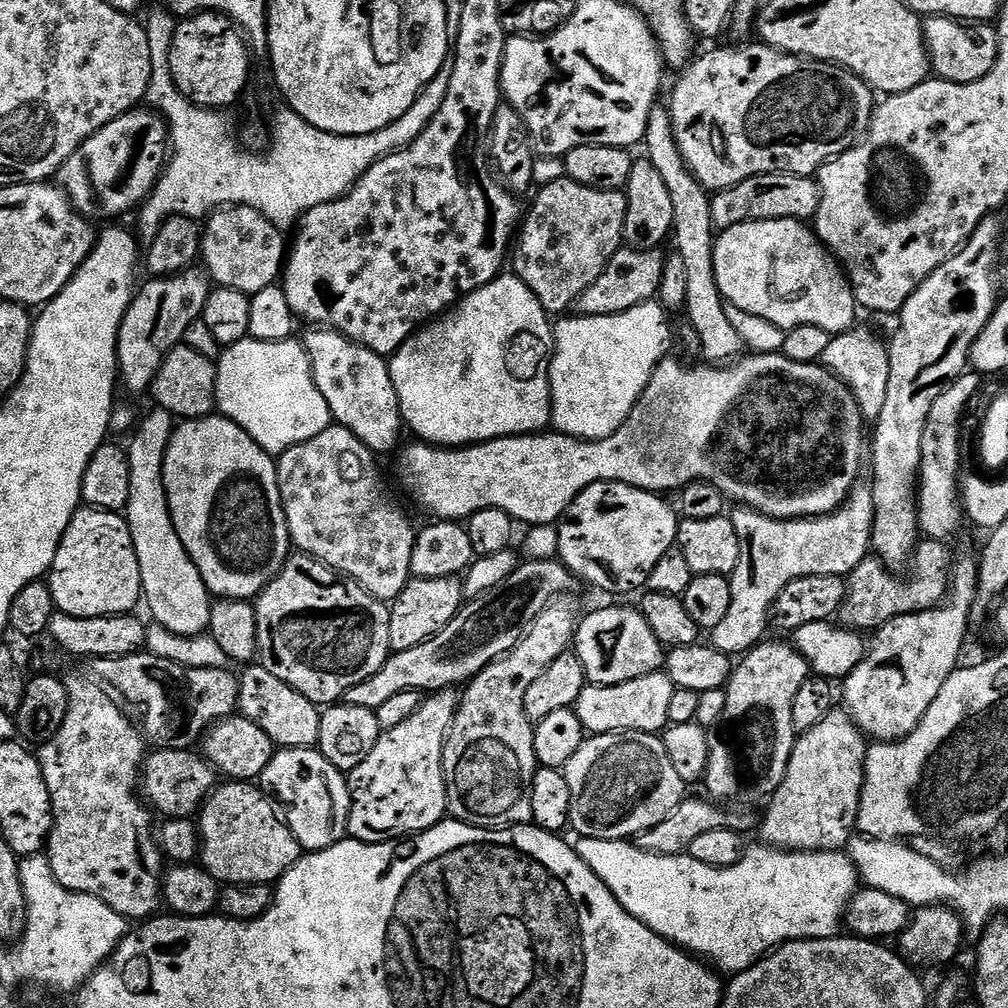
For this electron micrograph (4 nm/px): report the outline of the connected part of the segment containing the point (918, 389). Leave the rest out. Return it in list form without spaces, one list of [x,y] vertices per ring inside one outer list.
[[[996,218],[982,221],[964,247],[942,266],[938,266],[938,270],[934,270],[934,274],[930,274],[930,278],[926,278],[926,282],[922,282],[922,286],[918,286],[914,294],[910,294],[910,298],[898,313],[900,329],[897,330],[896,337],[890,340],[888,349],[890,386],[886,390],[886,406],[882,406],[882,414],[874,426],[876,441],[873,444],[871,441],[870,444],[870,487],[874,498],[872,548],[875,555],[893,570],[900,570],[903,564],[905,567],[911,561],[916,546],[922,539],[918,473],[924,431],[928,425],[930,410],[934,410],[934,402],[942,398],[942,394],[959,376],[965,375],[972,358],[974,342],[996,312],[996,255],[1000,252],[1000,239],[1003,236],[1004,228]]]

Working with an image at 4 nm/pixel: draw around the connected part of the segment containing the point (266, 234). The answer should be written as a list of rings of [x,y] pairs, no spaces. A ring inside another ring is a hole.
[[[241,204],[219,209],[207,217],[202,228],[203,267],[219,287],[249,294],[261,292],[281,279],[286,263],[284,236],[285,233],[258,210]]]

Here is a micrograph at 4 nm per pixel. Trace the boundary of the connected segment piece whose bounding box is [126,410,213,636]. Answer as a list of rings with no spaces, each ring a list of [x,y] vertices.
[[[155,410],[139,421],[135,429],[136,445],[130,448],[132,462],[132,489],[126,509],[126,519],[132,530],[132,541],[140,563],[142,596],[148,600],[152,620],[166,630],[183,636],[198,636],[208,632],[213,601],[208,587],[200,576],[198,566],[186,554],[168,505],[164,485],[164,455],[172,441],[174,418],[169,412]]]

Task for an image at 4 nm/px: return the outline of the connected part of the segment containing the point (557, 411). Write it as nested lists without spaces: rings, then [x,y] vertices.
[[[659,299],[647,300],[625,312],[609,316],[569,315],[555,321],[556,350],[552,354],[552,419],[572,420],[571,435],[579,440],[605,440],[628,420],[640,396],[646,390],[654,370],[669,355],[668,343],[672,332],[668,329],[668,316]]]

